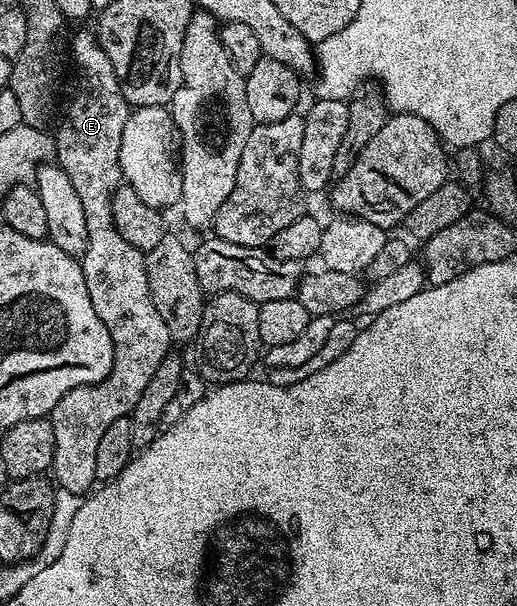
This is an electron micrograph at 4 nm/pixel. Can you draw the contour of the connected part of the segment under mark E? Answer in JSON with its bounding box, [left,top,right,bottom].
[47,30,171,494]

